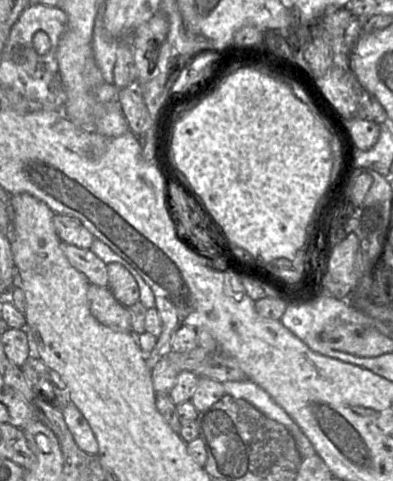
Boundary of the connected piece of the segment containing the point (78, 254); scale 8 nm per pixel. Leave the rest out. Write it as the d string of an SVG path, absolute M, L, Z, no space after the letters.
M62 241L61 248L71 265L80 271L90 284L109 287L107 264L95 253Z

